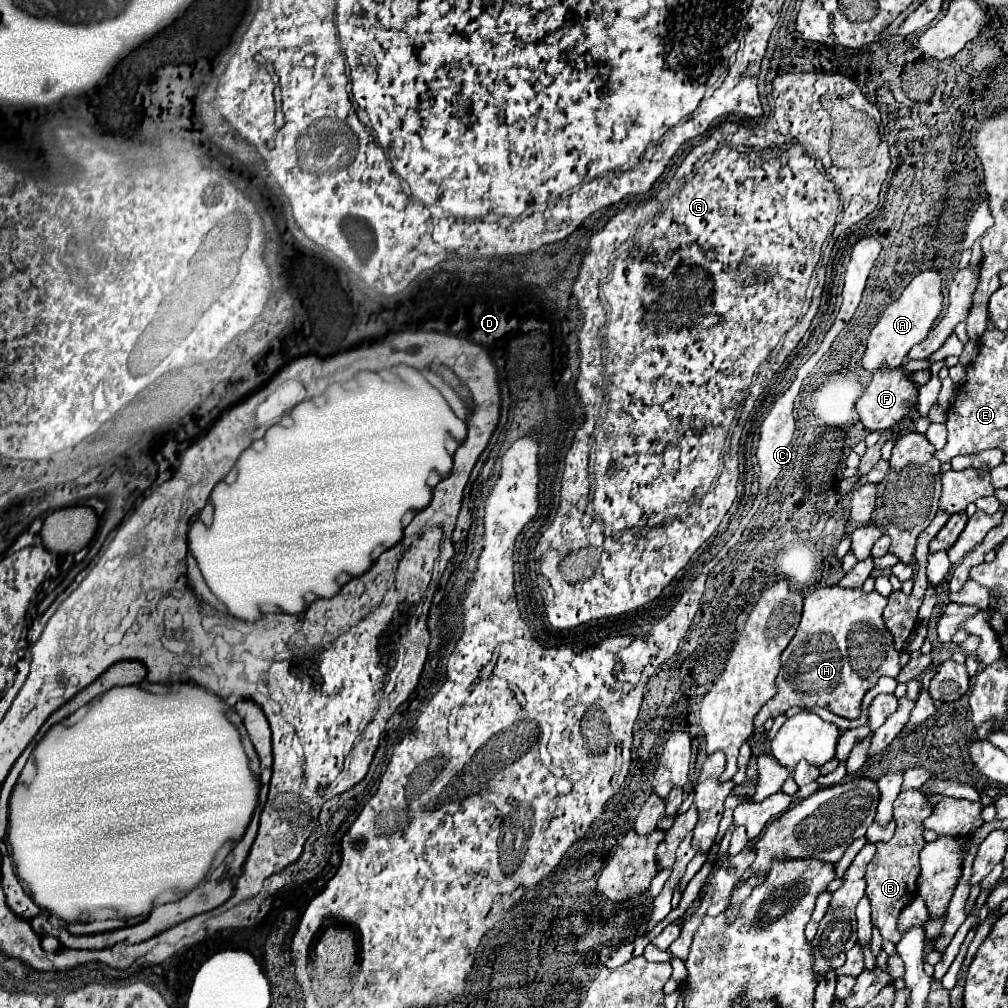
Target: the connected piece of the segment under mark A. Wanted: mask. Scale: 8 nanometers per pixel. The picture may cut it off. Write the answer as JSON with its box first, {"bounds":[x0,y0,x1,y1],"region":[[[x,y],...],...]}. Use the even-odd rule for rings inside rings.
{"bounds":[862,270,942,370],"region":[[[924,270],[912,278],[912,282],[904,288],[900,298],[896,298],[878,318],[878,324],[872,328],[866,342],[862,368],[876,370],[882,364],[888,364],[890,368],[904,364],[904,358],[910,352],[910,348],[918,344],[922,338],[926,338],[940,312],[942,312],[942,276],[938,270]]]}

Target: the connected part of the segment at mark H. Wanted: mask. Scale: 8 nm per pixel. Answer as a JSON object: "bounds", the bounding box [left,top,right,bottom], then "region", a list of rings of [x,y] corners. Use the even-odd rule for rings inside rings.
{"bounds":[754,586,900,726],"region":[[[826,586],[818,588],[804,598],[804,610],[800,626],[782,652],[782,668],[776,678],[778,692],[762,706],[762,710],[754,718],[754,726],[762,726],[770,716],[776,718],[784,714],[792,706],[806,706],[806,708],[826,708],[842,718],[858,718],[862,714],[862,698],[870,688],[876,686],[880,676],[898,676],[900,660],[898,650],[894,648],[892,636],[882,622],[882,610],[886,606],[886,598],[876,590],[864,594],[862,590],[848,590],[842,586]]]}

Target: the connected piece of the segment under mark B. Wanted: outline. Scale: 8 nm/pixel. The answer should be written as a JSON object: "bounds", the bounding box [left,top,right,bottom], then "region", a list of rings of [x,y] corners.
{"bounds":[866,790,934,944],"region":[[[908,790],[900,792],[894,802],[894,820],[896,832],[888,842],[876,844],[876,856],[866,866],[866,894],[872,902],[872,924],[880,930],[884,940],[898,944],[904,938],[904,932],[898,930],[898,916],[902,908],[916,896],[916,880],[918,880],[918,856],[924,848],[924,820],[934,812],[932,796],[924,794],[922,790]]]}

